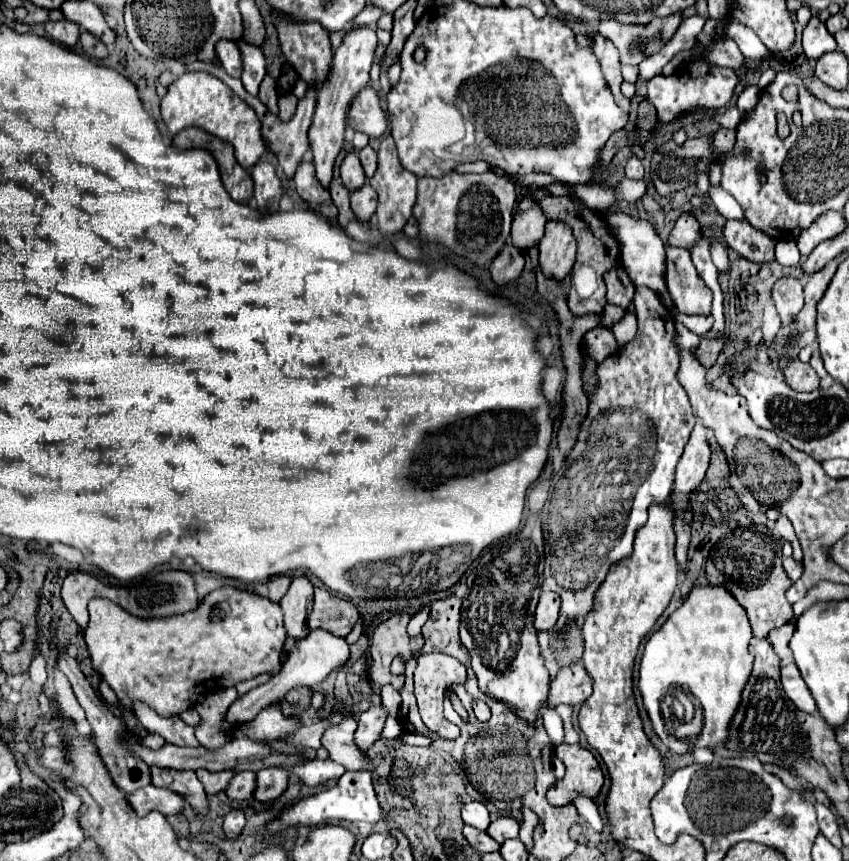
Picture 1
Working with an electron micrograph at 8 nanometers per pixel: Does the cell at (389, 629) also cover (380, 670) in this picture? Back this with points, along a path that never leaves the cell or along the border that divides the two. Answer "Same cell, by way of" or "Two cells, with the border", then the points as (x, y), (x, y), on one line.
Same cell, by way of (378, 658)

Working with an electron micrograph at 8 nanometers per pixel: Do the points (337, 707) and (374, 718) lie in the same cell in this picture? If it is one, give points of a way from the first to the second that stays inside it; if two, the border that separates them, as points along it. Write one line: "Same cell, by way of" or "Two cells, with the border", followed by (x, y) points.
Two cells, with the border (357, 719), (357, 730), (354, 734), (354, 742), (356, 743), (356, 746), (358, 747), (358, 750), (360, 752), (368, 754)

